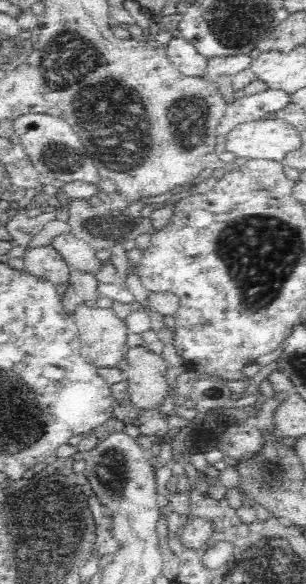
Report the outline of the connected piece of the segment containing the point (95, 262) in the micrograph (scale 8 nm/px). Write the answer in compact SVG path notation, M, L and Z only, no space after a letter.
M72 232L54 237L50 246L58 251L62 259L69 265L70 270L83 269L83 271L95 275L103 266L104 262L100 260L99 253Z

